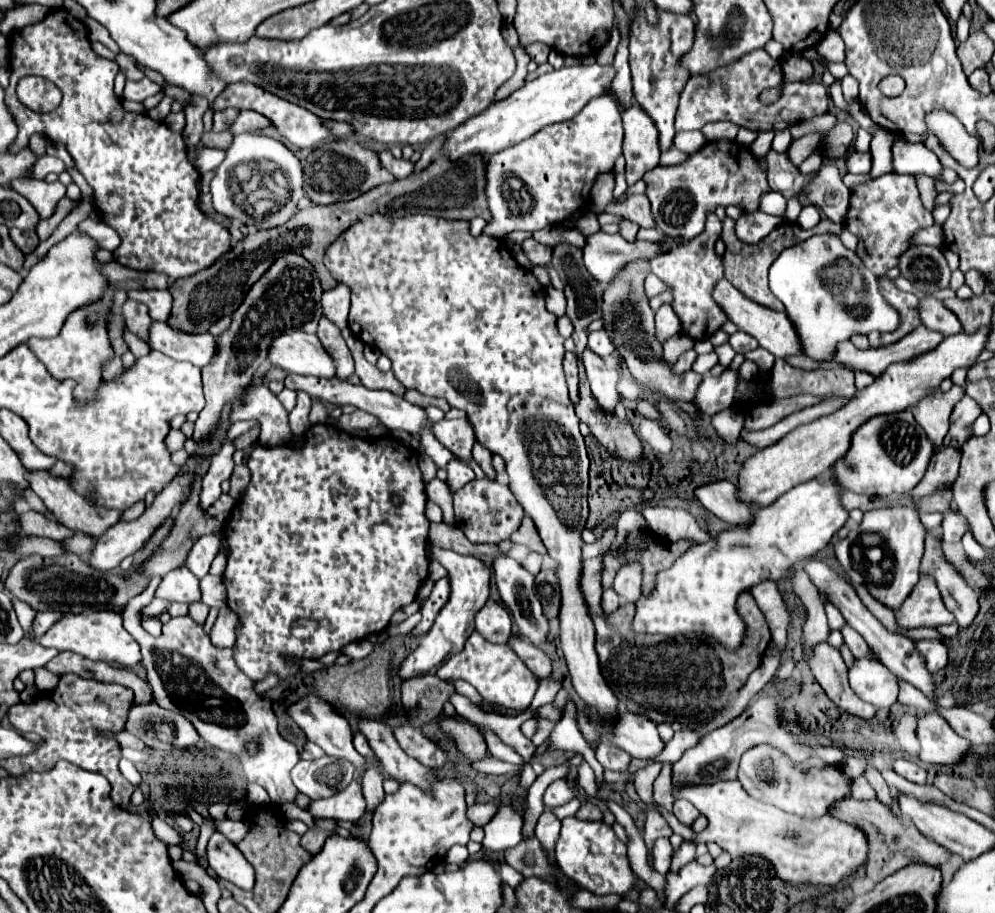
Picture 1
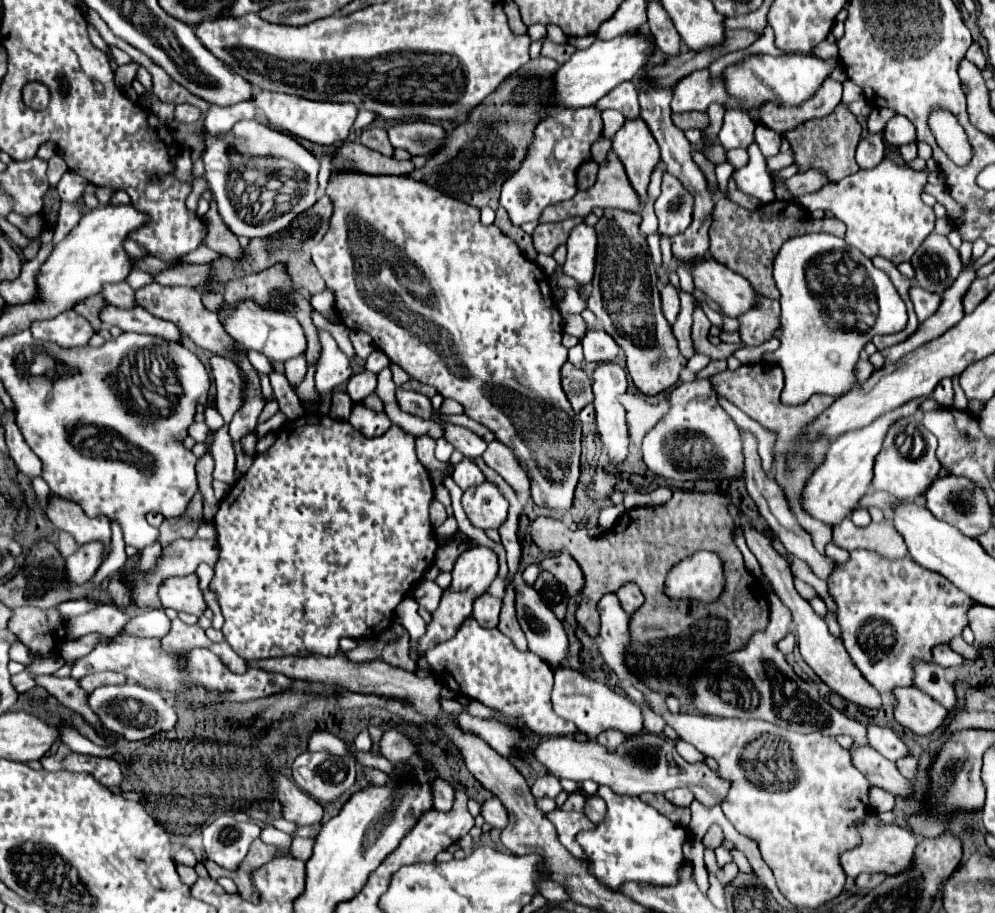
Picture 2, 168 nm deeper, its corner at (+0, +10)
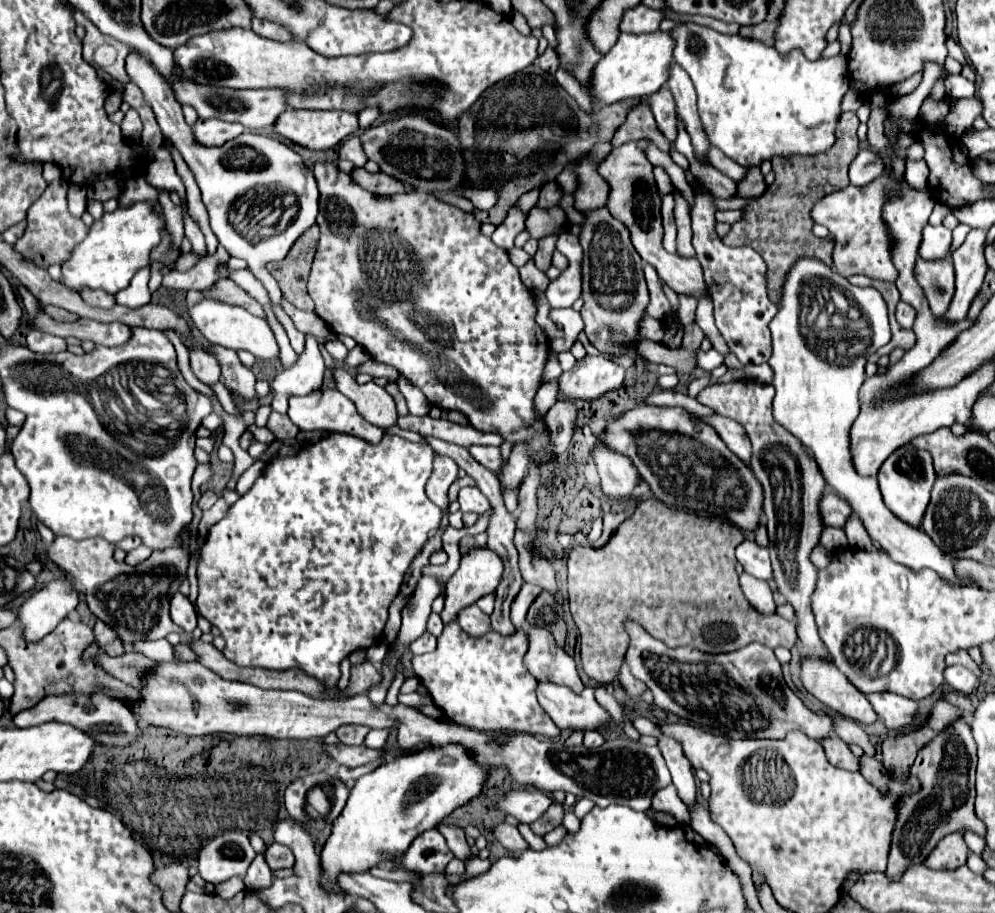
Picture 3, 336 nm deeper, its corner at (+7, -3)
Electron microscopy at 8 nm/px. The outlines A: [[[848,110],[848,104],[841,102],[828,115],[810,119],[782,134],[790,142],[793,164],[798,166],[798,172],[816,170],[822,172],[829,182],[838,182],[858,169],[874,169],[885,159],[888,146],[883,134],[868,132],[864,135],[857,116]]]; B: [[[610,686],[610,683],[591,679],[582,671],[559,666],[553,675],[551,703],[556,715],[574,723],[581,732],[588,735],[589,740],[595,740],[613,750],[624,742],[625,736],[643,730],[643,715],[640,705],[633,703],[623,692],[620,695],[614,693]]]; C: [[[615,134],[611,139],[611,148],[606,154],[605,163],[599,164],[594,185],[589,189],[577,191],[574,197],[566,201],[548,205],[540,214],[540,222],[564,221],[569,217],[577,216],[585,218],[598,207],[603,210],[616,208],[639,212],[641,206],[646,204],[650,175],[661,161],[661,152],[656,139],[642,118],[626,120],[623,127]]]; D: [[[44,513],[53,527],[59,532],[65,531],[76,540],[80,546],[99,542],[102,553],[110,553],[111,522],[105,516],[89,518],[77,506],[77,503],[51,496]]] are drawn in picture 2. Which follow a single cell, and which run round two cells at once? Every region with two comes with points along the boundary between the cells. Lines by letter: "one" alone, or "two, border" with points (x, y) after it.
A: two, border (863, 134), (859, 138), (854, 151), (854, 159), (858, 168)
B: two, border (625, 735), (616, 729), (604, 729), (595, 739)
C: two, border (610, 148), (618, 157), (627, 181), (641, 205)
D: one

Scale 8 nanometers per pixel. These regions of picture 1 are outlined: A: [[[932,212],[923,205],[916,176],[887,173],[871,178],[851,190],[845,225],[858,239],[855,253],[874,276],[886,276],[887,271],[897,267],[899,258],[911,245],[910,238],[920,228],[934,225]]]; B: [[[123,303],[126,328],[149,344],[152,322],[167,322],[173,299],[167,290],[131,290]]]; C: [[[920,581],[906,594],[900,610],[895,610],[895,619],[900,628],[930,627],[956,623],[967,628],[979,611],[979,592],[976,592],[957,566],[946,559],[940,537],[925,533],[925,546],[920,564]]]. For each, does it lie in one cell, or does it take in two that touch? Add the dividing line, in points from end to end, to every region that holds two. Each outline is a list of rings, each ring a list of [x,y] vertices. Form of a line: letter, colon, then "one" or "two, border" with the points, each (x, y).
A: one
B: two, border (128, 298), (144, 304), (153, 321)
C: two, border (921, 575), (925, 574), (935, 582), (944, 606), (955, 620)

